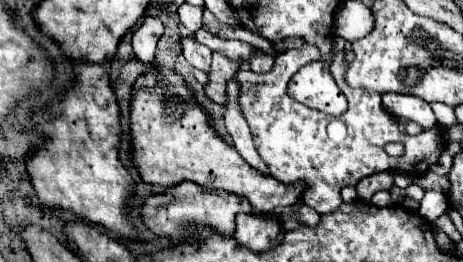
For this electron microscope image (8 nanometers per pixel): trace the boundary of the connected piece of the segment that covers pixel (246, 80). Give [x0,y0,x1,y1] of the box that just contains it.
[237,45,445,215]

